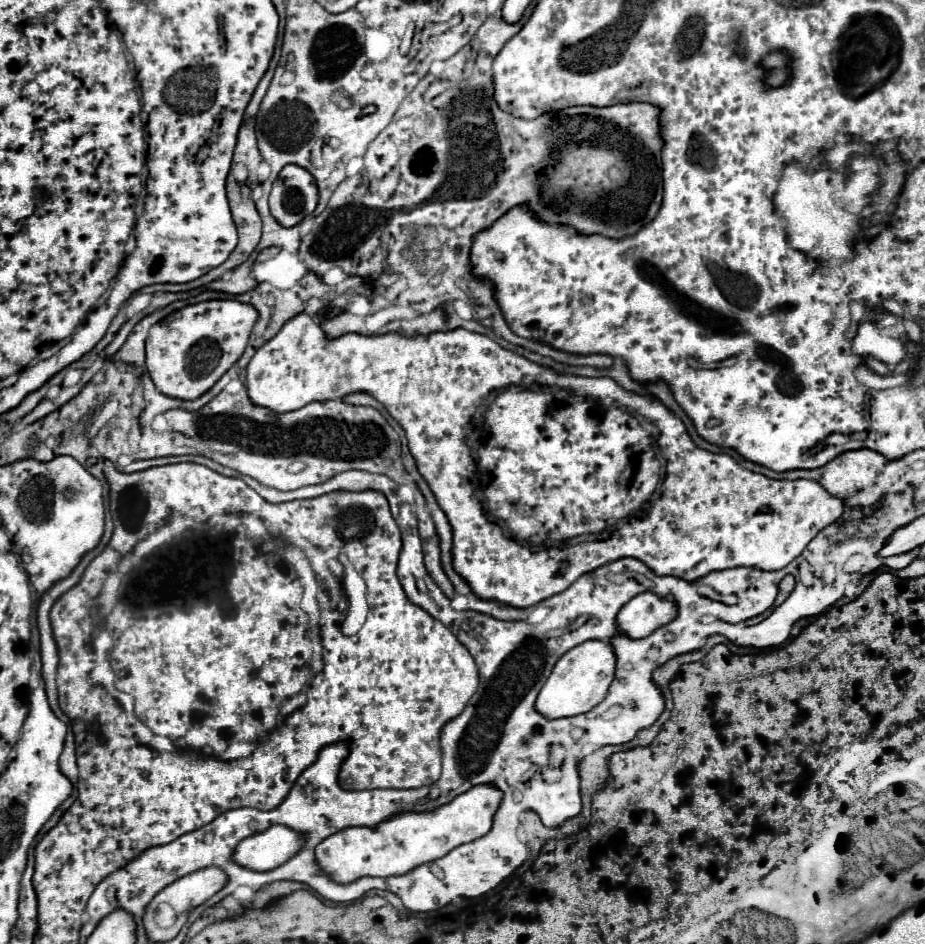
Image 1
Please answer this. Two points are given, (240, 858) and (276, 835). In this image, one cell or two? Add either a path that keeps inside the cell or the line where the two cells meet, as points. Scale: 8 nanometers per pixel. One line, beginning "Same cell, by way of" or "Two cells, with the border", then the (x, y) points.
Same cell, by way of (249, 854)

